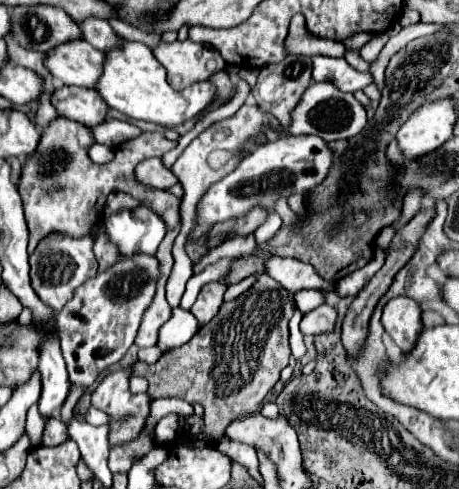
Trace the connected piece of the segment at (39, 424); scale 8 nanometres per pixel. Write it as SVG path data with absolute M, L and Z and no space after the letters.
M37 404L32 405L30 409L28 409L25 432L35 447L41 445L45 423L46 421L41 416Z

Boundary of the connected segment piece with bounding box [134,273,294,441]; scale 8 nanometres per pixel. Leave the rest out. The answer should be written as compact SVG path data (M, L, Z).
M264 273L246 293L224 303L214 319L206 327L200 327L188 343L166 351L154 365L138 361L134 373L150 381L148 395L152 399L178 397L204 405L202 431L220 441L226 427L234 419L254 413L278 383L280 371L290 359L288 321L292 313L294 305L288 301L288 291Z

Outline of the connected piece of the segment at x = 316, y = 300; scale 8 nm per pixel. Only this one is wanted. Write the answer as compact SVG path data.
M308 289L308 291L298 291L294 295L294 299L296 299L298 309L302 313L308 313L308 311L312 311L312 309L316 309L316 307L320 307L324 303L324 293L316 291L316 289Z

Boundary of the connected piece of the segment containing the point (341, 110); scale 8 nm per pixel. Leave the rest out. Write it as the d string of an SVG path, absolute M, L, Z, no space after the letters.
M312 83L296 107L294 125L284 131L288 135L316 135L324 141L336 141L358 135L364 129L364 125L366 125L366 111L354 99L352 93L342 93L332 83Z

